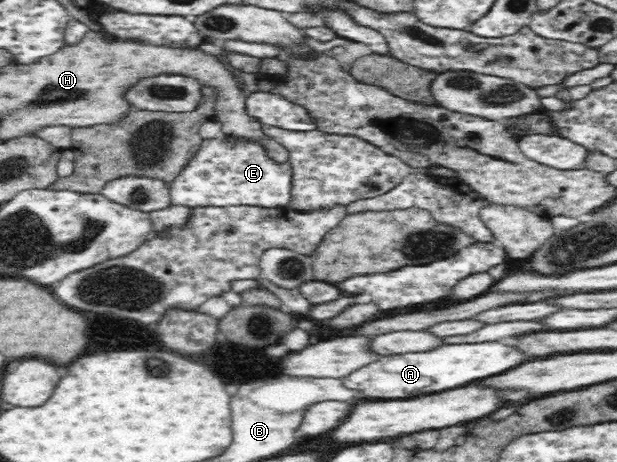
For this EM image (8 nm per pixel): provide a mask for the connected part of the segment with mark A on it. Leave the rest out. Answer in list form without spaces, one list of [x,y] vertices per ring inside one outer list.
[[[483,342],[483,344],[449,344],[439,346],[427,352],[409,352],[409,354],[393,354],[383,356],[367,366],[351,372],[341,383],[349,390],[357,390],[365,398],[411,398],[421,394],[435,394],[451,388],[465,386],[469,382],[501,374],[517,364],[525,362],[525,358],[513,348],[499,342]]]

